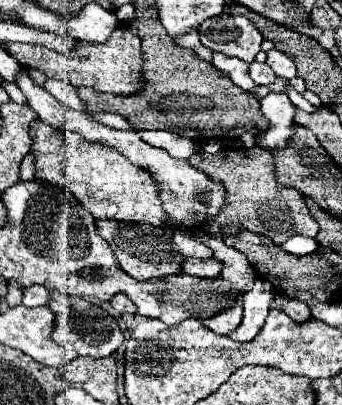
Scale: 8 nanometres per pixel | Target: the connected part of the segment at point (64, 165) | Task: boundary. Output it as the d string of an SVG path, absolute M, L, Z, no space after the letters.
M35 121L33 123L33 145L35 153L35 177L53 185L67 187L79 203L93 213L97 219L115 219L115 221L131 221L131 223L149 223L163 227L165 213L161 207L157 183L153 183L151 175L123 157L119 151L109 149L105 145L89 143L77 133L59 135L49 125Z

